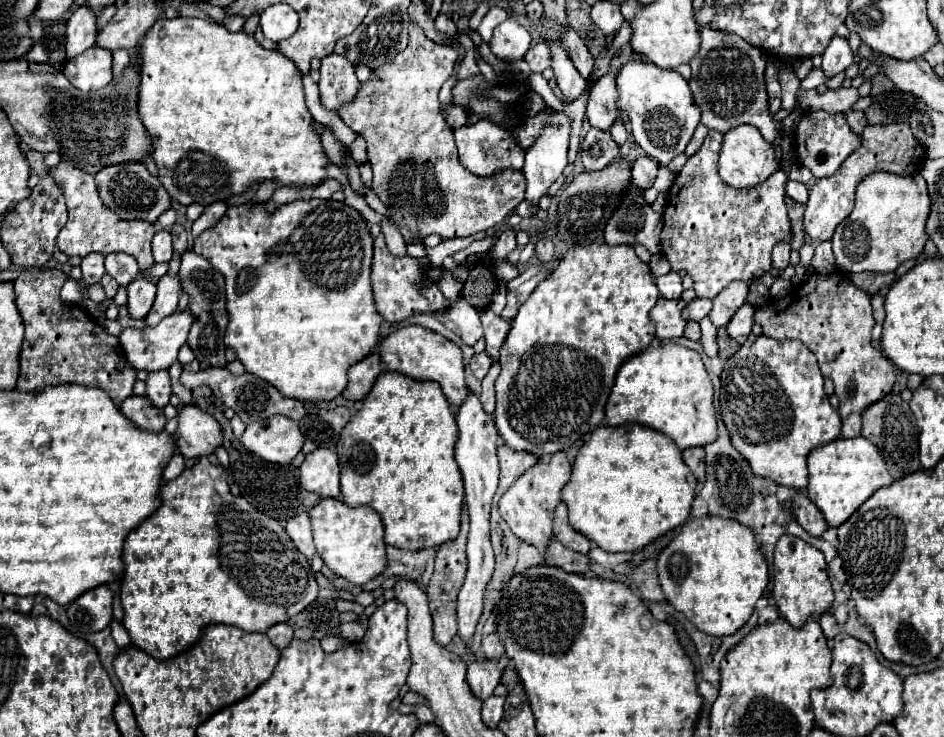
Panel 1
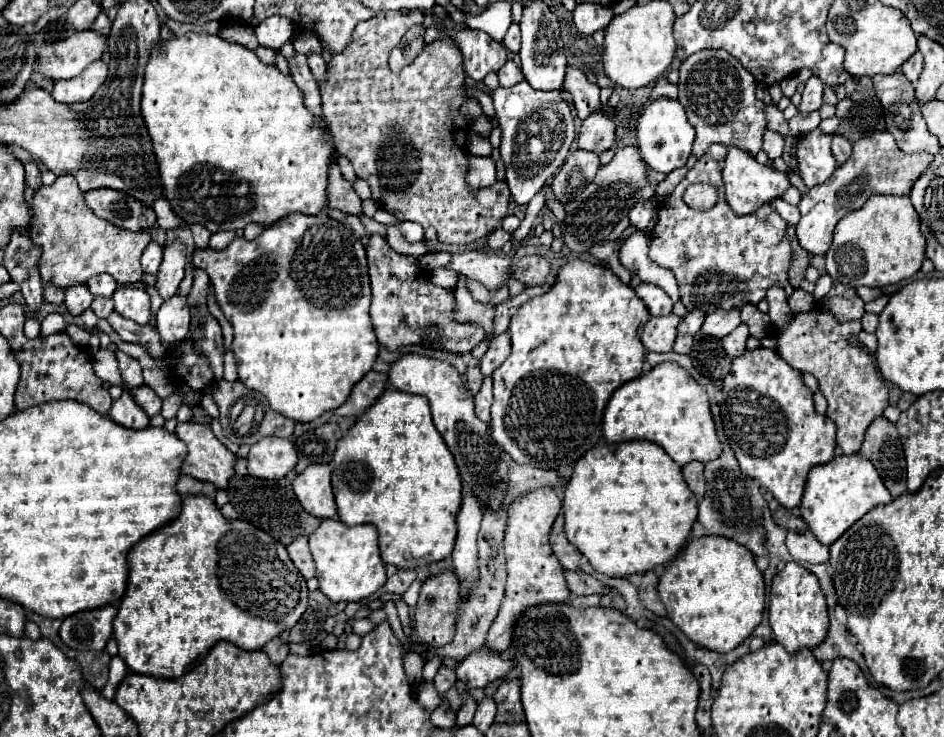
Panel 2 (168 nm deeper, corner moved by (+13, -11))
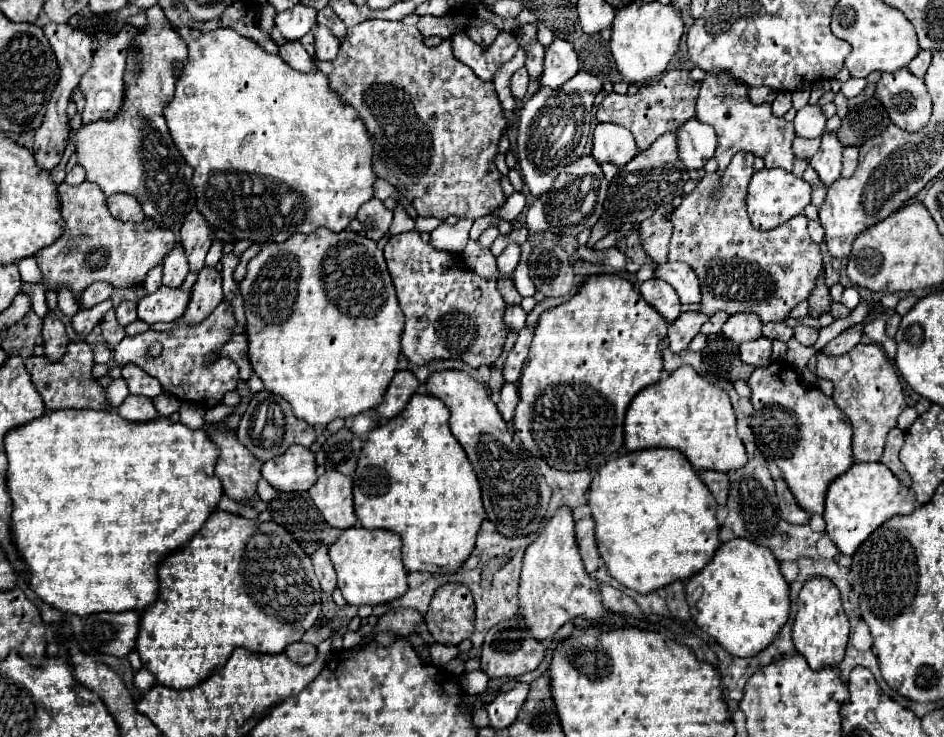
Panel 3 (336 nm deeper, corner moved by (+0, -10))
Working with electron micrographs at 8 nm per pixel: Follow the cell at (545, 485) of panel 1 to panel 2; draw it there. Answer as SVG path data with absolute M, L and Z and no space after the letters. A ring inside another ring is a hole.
M538 488L534 492L520 494L512 504L506 506L508 520L506 520L506 532L504 532L504 552L506 552L506 568L508 568L508 582L506 582L506 596L500 608L500 614L496 616L494 624L490 626L490 632L486 636L486 648L494 652L504 652L510 646L512 640L512 626L514 620L520 616L522 610L546 602L564 602L570 594L566 580L564 580L564 568L556 560L548 534L550 528L560 514L562 508L562 496L556 488Z

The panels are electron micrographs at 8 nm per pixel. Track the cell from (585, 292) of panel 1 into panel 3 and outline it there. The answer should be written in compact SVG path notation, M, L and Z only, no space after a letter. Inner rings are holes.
M593 275L593 277L587 277L581 291L573 299L569 299L567 303L545 311L541 315L541 319L539 319L537 329L535 329L535 337L533 337L533 343L531 343L531 349L529 349L529 357L527 357L527 361L523 365L521 379L517 383L517 387L519 387L519 405L515 409L515 419L513 419L515 433L521 439L523 447L527 451L531 451L535 457L543 459L553 469L561 469L561 471L581 471L581 469L597 471L603 463L607 463L607 459L615 457L623 449L625 411L627 411L631 399L641 389L645 389L647 385L653 385L653 383L659 381L661 371L663 371L661 349L663 349L665 343L667 343L667 323L665 323L665 319L659 317L659 313L639 295L639 291L629 281L625 281L625 279L617 277L617 275Z

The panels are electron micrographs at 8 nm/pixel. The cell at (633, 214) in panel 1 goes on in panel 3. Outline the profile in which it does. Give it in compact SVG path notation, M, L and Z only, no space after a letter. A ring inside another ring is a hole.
M665 263L659 265L655 271L655 277L667 281L679 295L681 303L695 303L701 305L701 291L699 291L699 279L687 263Z

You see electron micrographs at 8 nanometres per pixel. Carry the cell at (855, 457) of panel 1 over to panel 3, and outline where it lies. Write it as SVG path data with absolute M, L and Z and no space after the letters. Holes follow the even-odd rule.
M855 463L845 475L835 479L827 491L825 501L825 533L843 555L853 555L861 543L895 515L909 515L915 511L913 491L905 487L883 463Z

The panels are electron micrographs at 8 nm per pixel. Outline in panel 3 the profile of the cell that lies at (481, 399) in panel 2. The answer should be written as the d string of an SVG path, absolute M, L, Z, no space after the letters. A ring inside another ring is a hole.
M505 383L503 389L501 389L501 395L499 395L499 413L503 415L505 421L511 421L513 419L513 413L515 413L515 407L519 403L519 395L517 395L517 385L513 383Z

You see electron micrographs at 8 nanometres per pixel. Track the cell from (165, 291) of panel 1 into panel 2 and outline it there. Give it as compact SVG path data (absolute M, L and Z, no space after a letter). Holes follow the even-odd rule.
M180 242L166 244L164 248L164 262L160 264L158 276L156 276L156 292L162 296L162 300L168 300L178 292L178 286L184 278L184 266L186 266L186 248Z

